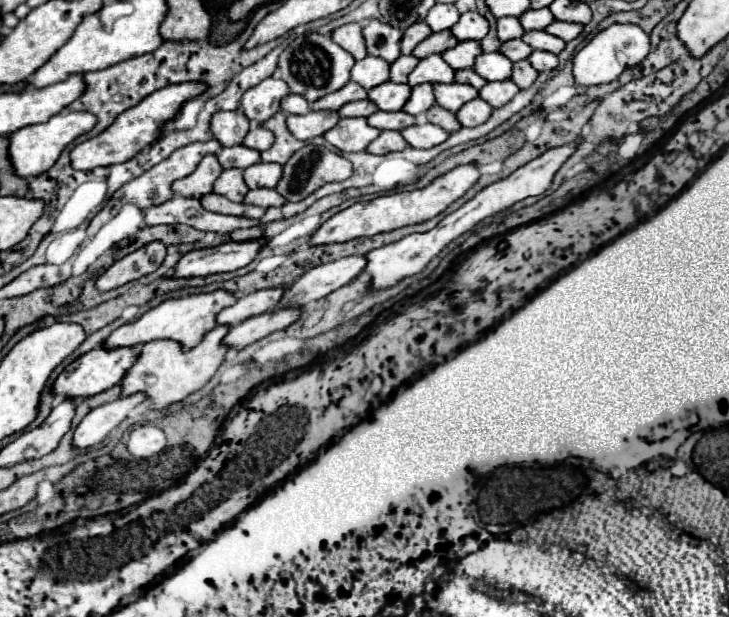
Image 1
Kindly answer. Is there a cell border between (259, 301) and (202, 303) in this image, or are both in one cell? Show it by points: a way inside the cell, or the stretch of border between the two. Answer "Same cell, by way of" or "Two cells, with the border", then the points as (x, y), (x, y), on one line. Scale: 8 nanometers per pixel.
Two cells, with the border (217, 325), (217, 315), (224, 308), (234, 305), (237, 302), (237, 298)

